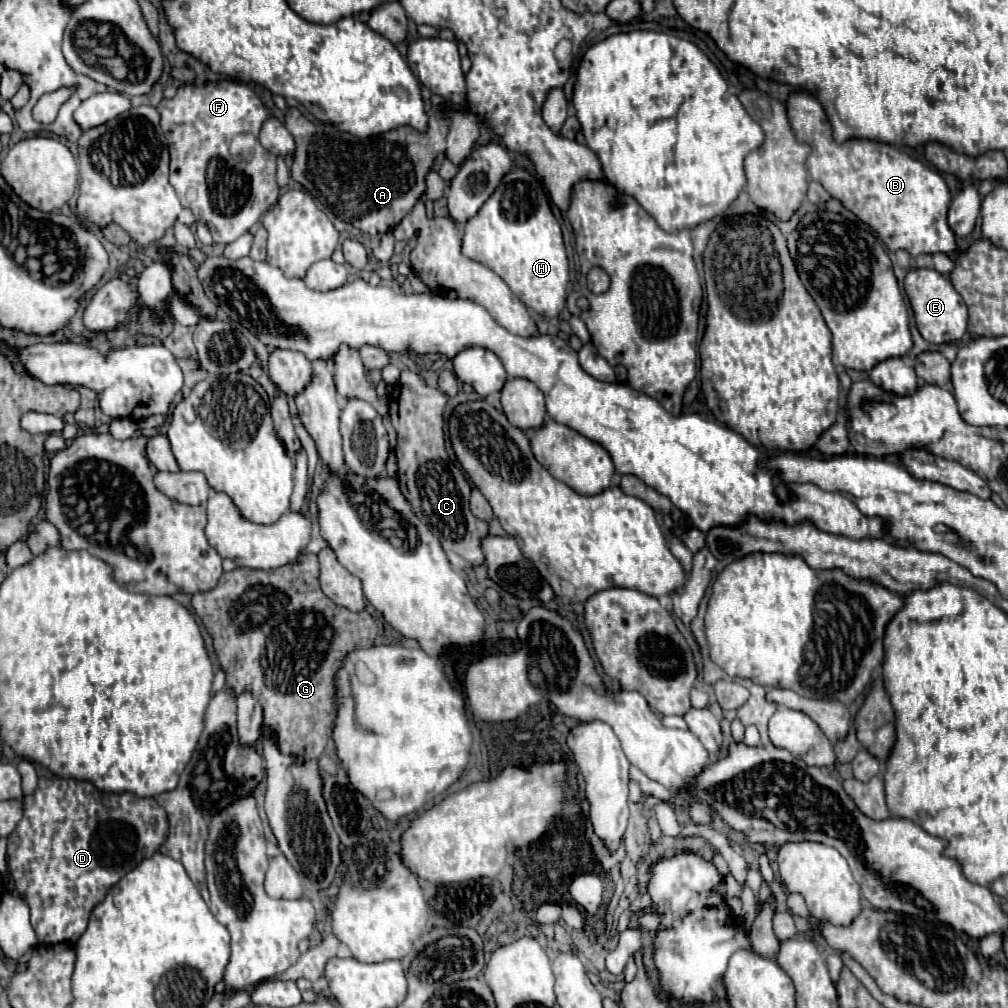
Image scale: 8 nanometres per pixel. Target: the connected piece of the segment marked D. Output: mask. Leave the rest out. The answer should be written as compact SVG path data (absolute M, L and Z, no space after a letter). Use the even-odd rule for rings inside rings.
M52 777L52 779L40 779L36 791L32 795L26 795L22 799L22 821L18 823L18 827L14 829L14 833L8 837L8 847L16 847L16 849L10 849L8 853L8 871L14 879L14 887L16 891L22 895L22 899L28 903L30 907L30 923L36 931L36 937L38 937L38 943L44 943L44 945L56 945L56 943L66 943L66 941L78 941L80 935L86 931L86 925L88 925L88 919L90 919L90 913L92 909L104 899L104 895L108 893L110 887L114 887L128 871L136 869L140 865L140 861L144 859L144 853L146 857L154 855L158 851L158 847L166 841L168 837L168 819L166 819L166 811L154 801L154 799L142 799L142 797L134 797L130 793L120 793L120 795L114 795L114 793L100 793L92 783L88 781L78 781L78 779L60 779L60 777ZM116 807L128 807L128 813L126 817L120 817L122 809L116 809Z

